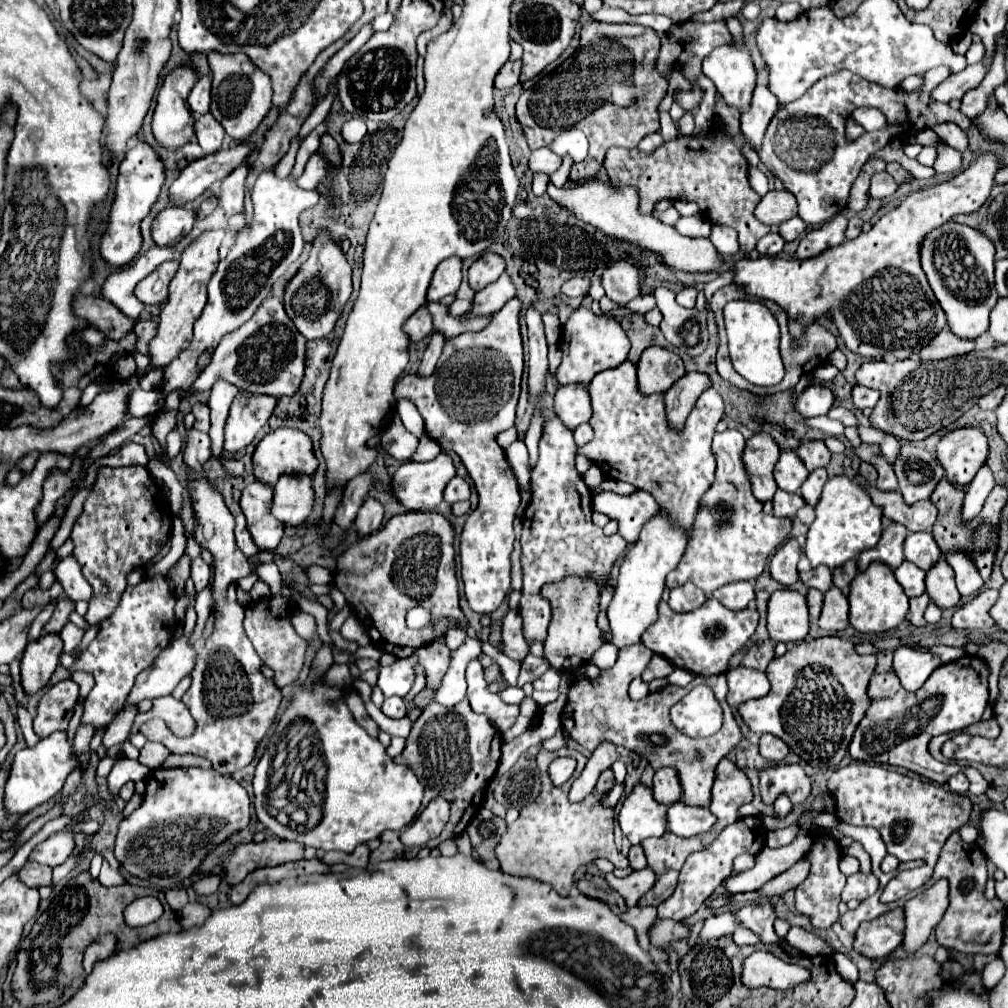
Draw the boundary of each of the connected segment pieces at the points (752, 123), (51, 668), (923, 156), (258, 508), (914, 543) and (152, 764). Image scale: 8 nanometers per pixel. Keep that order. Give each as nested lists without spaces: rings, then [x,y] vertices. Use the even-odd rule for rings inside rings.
[[[767,68],[757,74],[757,88],[753,92],[753,104],[751,104],[749,112],[741,114],[741,132],[751,142],[755,152],[761,150],[763,136],[765,136],[767,126],[769,126],[769,120],[779,110],[777,98],[767,88],[767,76],[769,76]]]
[[[43,634],[29,642],[21,656],[21,684],[27,694],[39,692],[55,672],[63,642],[57,634]]]
[[[939,138],[935,146],[925,146],[925,148],[921,150],[921,154],[917,156],[917,160],[919,160],[921,164],[925,164],[925,166],[933,166],[935,160],[937,160],[937,146],[939,146],[939,144],[945,144],[945,142]]]
[[[253,482],[243,490],[241,510],[247,518],[247,528],[259,550],[277,548],[283,536],[283,524],[271,516],[273,488]]]
[[[931,532],[907,534],[903,550],[905,550],[905,560],[913,562],[915,566],[919,566],[925,572],[941,558],[941,550],[939,550],[937,542],[933,540]]]
[[[145,744],[141,748],[141,764],[149,768],[157,768],[165,762],[167,758],[167,748],[163,744]]]

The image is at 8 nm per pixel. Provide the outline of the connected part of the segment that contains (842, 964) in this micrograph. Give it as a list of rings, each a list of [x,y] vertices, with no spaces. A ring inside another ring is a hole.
[[[835,952],[833,954],[833,960],[835,960],[835,966],[837,966],[837,972],[841,974],[841,978],[849,984],[855,984],[857,982],[857,966],[843,954]]]

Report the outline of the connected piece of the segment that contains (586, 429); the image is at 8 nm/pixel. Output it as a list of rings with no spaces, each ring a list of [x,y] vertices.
[[[589,424],[577,426],[577,428],[573,430],[573,434],[575,434],[575,444],[577,444],[577,446],[583,446],[583,444],[587,444],[589,440],[593,440],[593,428],[591,428]]]

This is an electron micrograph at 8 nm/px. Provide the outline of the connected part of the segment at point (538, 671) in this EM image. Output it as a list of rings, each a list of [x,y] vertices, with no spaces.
[[[527,654],[527,658],[521,662],[521,674],[519,674],[517,686],[537,680],[547,668],[549,668],[549,662],[545,658],[535,658],[533,654]]]

